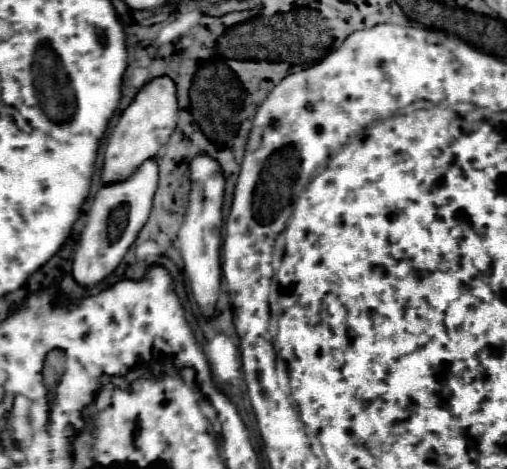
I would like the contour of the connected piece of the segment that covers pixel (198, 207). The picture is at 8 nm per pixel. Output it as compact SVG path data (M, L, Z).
M196 156L190 162L190 204L186 220L178 232L178 248L184 260L184 272L188 276L194 300L202 316L212 318L220 292L220 226L222 226L222 200L224 200L224 176L216 160L208 156Z

